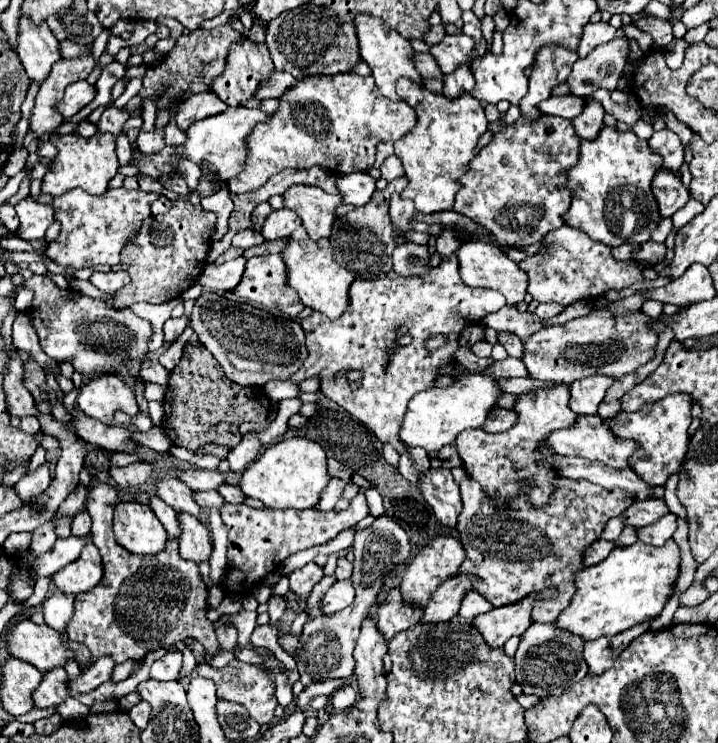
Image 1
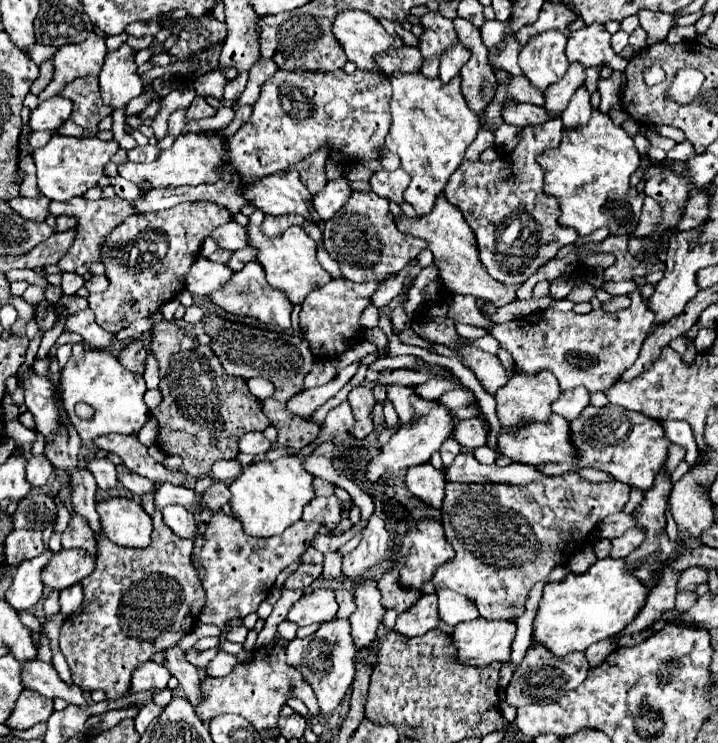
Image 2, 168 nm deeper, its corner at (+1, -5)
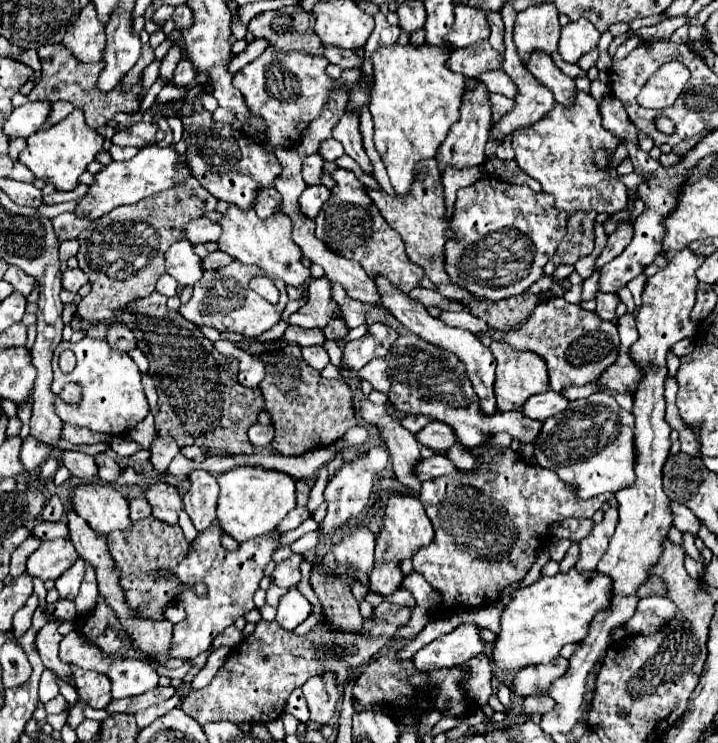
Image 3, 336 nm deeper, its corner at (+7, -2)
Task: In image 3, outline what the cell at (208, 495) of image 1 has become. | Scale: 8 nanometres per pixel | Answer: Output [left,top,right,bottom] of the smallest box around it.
[130,497,152,521]

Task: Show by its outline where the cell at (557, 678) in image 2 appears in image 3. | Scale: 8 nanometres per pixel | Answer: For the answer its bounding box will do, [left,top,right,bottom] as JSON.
[510,657,568,699]

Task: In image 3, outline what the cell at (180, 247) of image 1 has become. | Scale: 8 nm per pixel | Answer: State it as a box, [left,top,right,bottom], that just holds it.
[78,177,218,323]

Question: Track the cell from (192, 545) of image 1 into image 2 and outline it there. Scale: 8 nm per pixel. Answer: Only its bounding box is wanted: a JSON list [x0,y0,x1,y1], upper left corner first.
[162,504,196,538]

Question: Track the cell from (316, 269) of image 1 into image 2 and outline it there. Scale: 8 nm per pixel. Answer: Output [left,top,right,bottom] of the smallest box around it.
[246,210,332,304]

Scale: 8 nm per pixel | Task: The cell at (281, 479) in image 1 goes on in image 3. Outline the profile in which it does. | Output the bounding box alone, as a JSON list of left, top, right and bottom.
[216,465,296,543]

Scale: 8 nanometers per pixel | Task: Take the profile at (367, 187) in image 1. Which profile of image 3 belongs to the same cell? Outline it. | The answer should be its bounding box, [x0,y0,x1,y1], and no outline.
[300,185,332,219]

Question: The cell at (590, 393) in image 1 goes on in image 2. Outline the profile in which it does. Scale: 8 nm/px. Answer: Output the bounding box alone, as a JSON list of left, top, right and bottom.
[552,388,590,420]

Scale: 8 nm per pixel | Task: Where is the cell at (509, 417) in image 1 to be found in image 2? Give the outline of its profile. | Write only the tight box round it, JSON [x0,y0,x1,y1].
[454,418,486,448]

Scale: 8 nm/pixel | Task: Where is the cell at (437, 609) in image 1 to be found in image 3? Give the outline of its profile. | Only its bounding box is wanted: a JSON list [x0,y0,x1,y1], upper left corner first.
[182,601,412,725]

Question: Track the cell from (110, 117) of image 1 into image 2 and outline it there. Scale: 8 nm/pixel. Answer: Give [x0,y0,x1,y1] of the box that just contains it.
[100,44,144,108]

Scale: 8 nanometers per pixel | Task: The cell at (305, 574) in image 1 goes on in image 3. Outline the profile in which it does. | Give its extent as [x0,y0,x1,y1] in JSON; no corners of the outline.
[270,553,304,589]

